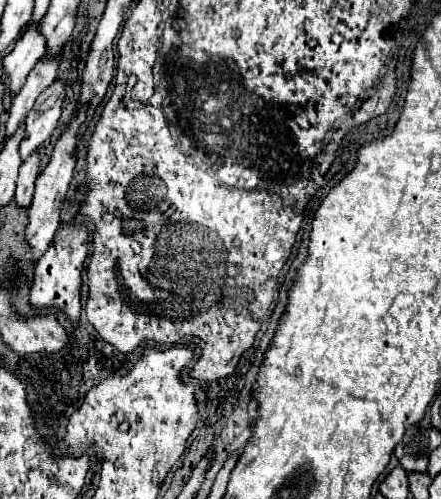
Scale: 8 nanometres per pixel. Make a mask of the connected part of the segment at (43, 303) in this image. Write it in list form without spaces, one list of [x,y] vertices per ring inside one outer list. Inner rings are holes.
[[[61,223],[55,231],[53,241],[49,243],[49,249],[35,265],[35,281],[31,287],[31,305],[33,307],[59,307],[65,311],[65,315],[77,323],[81,313],[79,293],[81,293],[81,269],[87,257],[89,249],[89,235],[87,229],[81,223]]]

